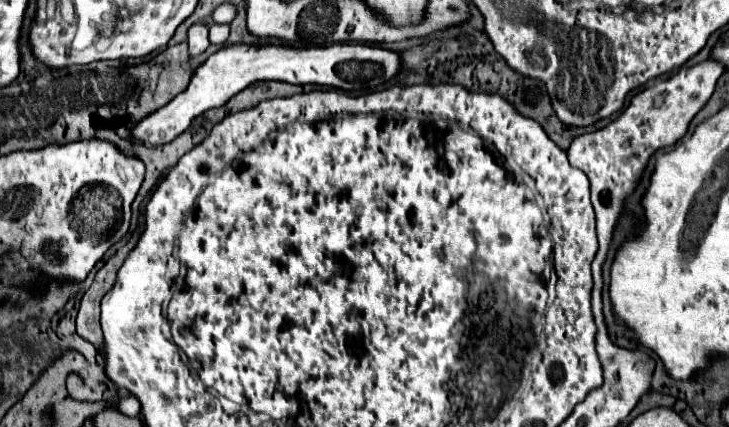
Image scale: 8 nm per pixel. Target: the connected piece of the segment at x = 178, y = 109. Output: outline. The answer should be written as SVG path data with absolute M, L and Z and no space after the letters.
M234 43L224 45L212 53L192 75L186 91L176 95L168 105L156 113L144 117L130 129L132 143L144 145L166 145L184 133L192 119L208 109L224 105L232 95L240 93L258 81L284 81L292 85L330 85L344 91L372 91L376 85L390 81L400 71L400 57L394 51L370 45L334 43L330 47L296 49L290 45L246 45Z

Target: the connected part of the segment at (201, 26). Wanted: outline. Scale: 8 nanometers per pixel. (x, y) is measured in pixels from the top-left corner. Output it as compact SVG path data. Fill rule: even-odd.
M196 23L188 29L188 41L190 41L190 55L200 55L202 51L206 51L206 47L210 45L208 41L208 25L206 23Z

